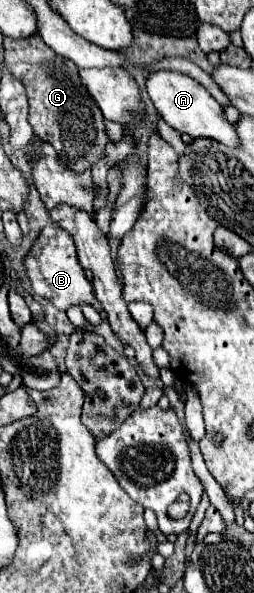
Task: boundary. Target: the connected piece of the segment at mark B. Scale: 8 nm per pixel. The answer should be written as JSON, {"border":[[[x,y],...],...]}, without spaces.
{"border":[[[53,225],[43,227],[41,233],[37,235],[33,247],[29,249],[29,253],[23,261],[23,267],[25,267],[25,275],[27,275],[33,291],[39,297],[49,299],[57,309],[65,311],[71,305],[89,303],[97,311],[101,311],[99,301],[93,295],[91,281],[87,281],[85,271],[79,267],[79,261],[75,255],[75,245],[71,243],[71,235],[67,235],[67,231],[59,231],[59,227],[53,227]]]}

